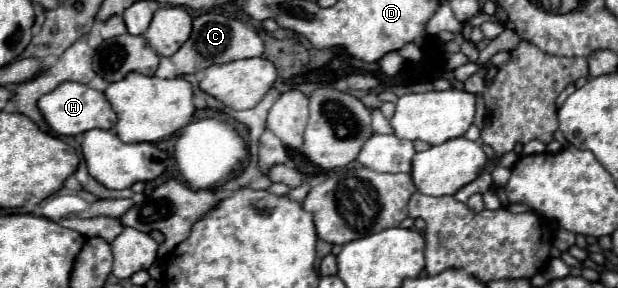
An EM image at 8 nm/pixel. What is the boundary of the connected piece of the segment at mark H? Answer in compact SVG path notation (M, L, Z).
M80 82L60 84L56 90L42 96L38 106L40 106L40 112L44 114L48 126L52 128L52 132L56 132L60 136L76 136L76 134L88 132L92 128L112 130L116 126L116 112L112 110L106 96L100 90L94 90Z

